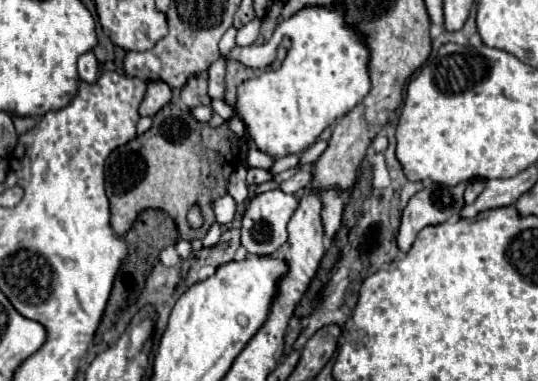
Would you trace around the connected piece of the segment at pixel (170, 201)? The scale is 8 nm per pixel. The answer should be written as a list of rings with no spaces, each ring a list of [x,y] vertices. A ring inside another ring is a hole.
[[[169,102],[157,112],[153,126],[145,134],[115,148],[105,160],[105,190],[111,202],[111,226],[123,236],[141,210],[161,208],[175,220],[181,238],[203,238],[215,222],[211,202],[227,194],[227,182],[233,170],[233,152],[223,126],[211,128],[209,124],[201,124],[187,106]],[[193,206],[199,206],[203,212],[201,228],[191,228],[187,222],[187,212]]]

